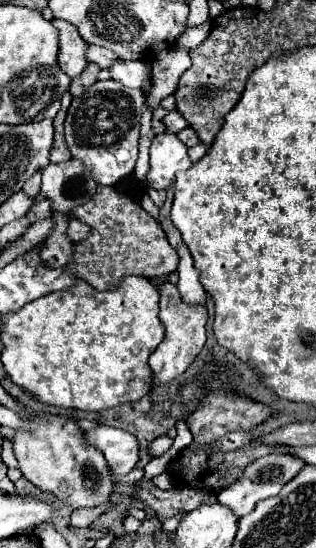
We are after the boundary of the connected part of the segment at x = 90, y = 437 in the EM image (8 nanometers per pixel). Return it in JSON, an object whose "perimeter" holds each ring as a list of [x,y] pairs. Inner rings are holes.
{"perimeter":[[[99,426],[87,430],[87,442],[97,446],[117,474],[127,474],[139,462],[139,440],[121,428]]]}

